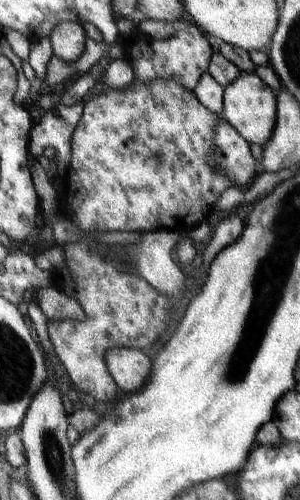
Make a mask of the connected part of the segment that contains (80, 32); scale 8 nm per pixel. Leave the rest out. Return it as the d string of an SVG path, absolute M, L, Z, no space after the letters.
M62 21L49 34L53 54L68 62L84 52L86 37L82 23L76 21Z

